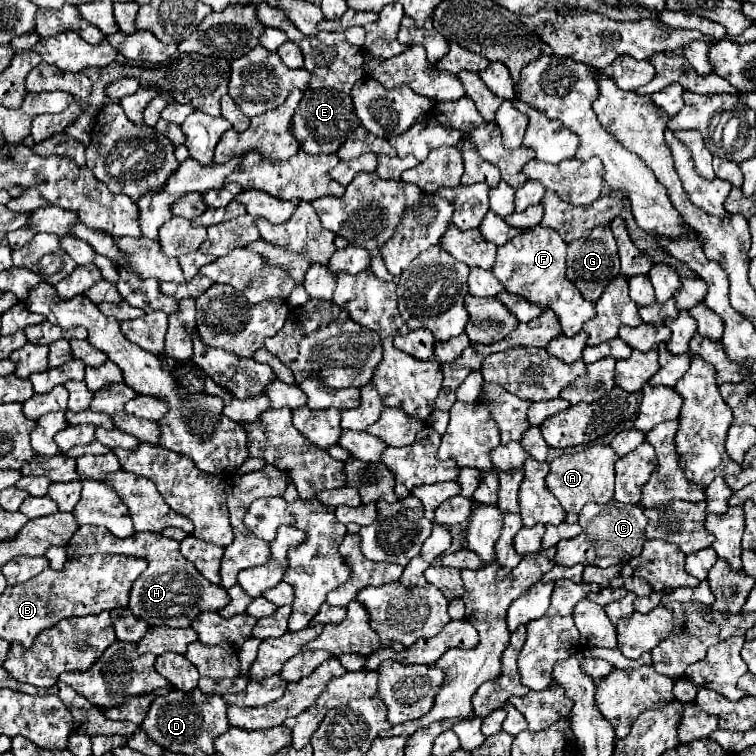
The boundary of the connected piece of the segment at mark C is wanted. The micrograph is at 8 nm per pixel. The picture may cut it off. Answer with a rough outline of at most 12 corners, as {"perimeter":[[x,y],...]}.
{"perimeter":[[589,503],[583,531],[557,543],[557,565],[609,567],[637,557],[639,505]]}

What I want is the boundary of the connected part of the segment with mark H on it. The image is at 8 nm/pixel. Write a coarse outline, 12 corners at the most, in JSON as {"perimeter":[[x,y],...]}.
{"perimeter":[[81,525],[67,557],[121,553],[149,563],[129,609],[151,627],[191,627],[229,603],[179,543]]}

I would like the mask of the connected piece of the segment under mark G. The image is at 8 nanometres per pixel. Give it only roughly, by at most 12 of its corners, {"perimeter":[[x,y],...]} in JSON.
{"perimeter":[[609,225],[567,245],[567,277],[595,303],[619,275]]}

